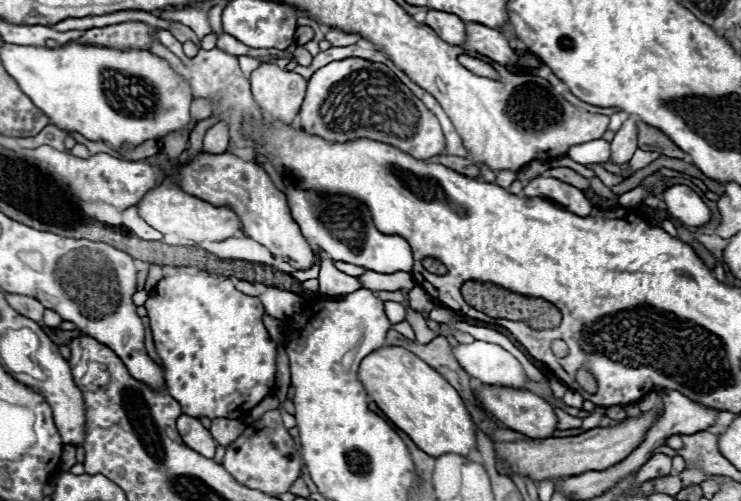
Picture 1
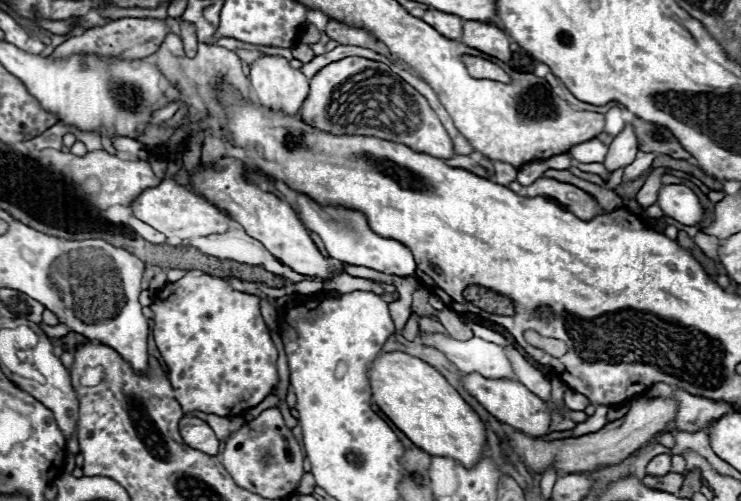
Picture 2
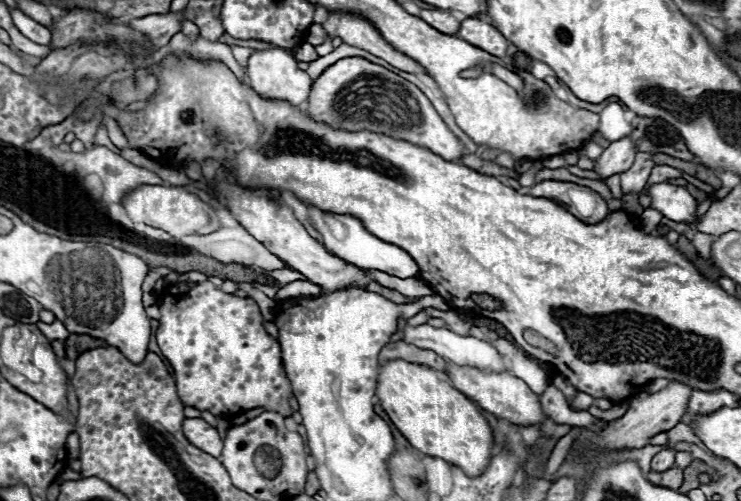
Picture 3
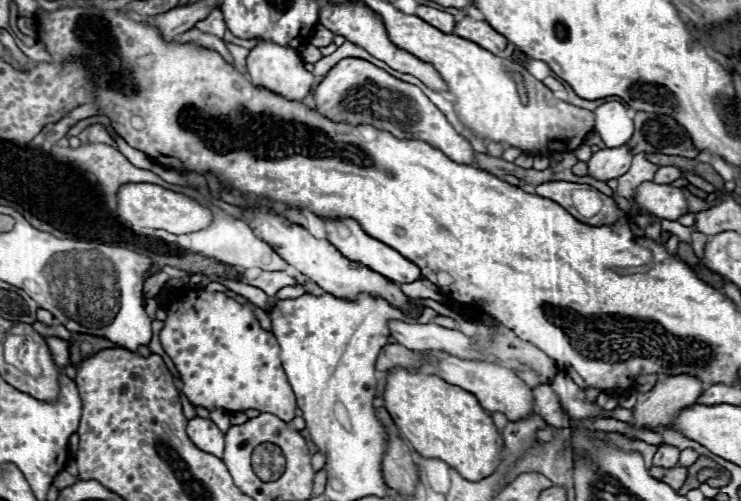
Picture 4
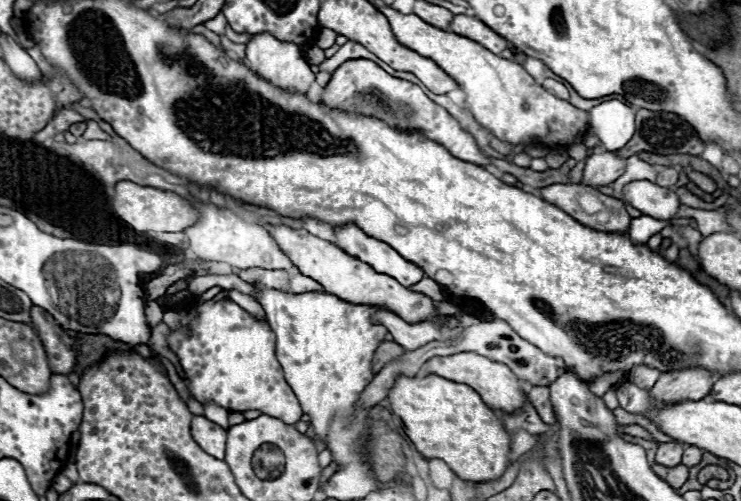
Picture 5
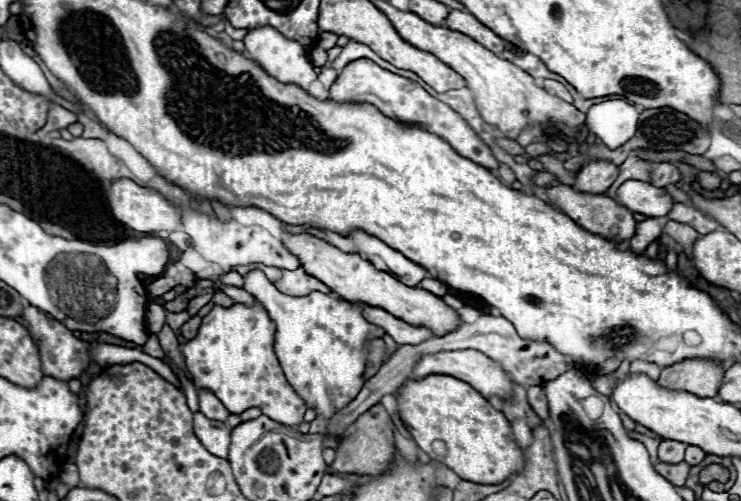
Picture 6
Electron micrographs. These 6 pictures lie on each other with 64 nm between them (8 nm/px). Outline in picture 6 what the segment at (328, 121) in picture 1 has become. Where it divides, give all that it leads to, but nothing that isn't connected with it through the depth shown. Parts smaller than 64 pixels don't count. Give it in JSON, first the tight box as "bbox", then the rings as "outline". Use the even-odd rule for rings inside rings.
{"bbox":[328,58,498,168],"outline":[[[368,58],[354,60],[344,66],[344,70],[338,74],[334,84],[330,86],[330,96],[328,100],[344,104],[344,102],[354,102],[354,104],[374,104],[384,116],[404,122],[404,124],[416,124],[430,134],[440,136],[446,140],[460,156],[484,166],[484,168],[498,168],[498,160],[492,156],[490,148],[476,136],[476,132],[456,114],[452,108],[448,108],[444,102],[432,98],[420,84],[402,78],[398,74],[392,74],[378,64],[374,64]]]}

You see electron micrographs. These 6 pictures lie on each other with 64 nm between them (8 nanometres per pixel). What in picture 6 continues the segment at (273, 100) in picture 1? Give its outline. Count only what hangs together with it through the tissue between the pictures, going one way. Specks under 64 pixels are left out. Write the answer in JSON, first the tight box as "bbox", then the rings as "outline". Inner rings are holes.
{"bbox":[244,26,316,90],"outline":[[[262,26],[262,28],[254,28],[246,34],[244,38],[244,44],[246,44],[246,56],[250,60],[254,60],[260,68],[264,68],[264,72],[268,76],[274,76],[278,82],[284,82],[284,84],[296,84],[300,86],[302,90],[308,90],[310,82],[316,80],[316,72],[314,72],[314,66],[312,62],[308,60],[308,54],[306,54],[306,48],[294,40],[288,40],[284,38],[282,34],[278,34],[278,30],[270,28],[270,26]]]}

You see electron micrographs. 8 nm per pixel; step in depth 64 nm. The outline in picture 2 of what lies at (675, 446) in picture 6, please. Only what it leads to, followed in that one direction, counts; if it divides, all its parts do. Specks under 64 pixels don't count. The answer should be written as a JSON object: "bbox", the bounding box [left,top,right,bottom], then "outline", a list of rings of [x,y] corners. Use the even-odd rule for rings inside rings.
{"bbox":[646,454,670,476],"outline":[[[658,454],[654,456],[648,466],[646,466],[646,474],[654,474],[654,476],[662,476],[670,472],[670,456],[668,454]]]}

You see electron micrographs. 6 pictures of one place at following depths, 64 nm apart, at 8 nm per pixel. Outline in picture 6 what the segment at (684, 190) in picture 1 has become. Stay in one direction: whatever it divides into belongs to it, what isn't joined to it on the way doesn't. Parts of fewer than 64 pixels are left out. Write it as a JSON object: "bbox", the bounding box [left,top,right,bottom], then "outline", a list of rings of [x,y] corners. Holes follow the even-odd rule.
{"bbox":[616,180,676,218],"outline":[[[640,180],[624,182],[618,188],[616,200],[628,210],[640,212],[650,218],[666,216],[676,204],[674,198],[664,188],[656,188],[650,182],[640,182]]]}

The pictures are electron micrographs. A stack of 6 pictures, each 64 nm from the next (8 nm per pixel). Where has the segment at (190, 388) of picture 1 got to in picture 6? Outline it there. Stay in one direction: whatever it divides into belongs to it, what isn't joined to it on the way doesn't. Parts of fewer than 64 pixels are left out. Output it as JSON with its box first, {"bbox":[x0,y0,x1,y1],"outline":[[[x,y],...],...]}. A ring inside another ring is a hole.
{"bbox":[180,304,306,426],"outline":[[[232,304],[228,308],[214,306],[202,318],[198,334],[180,344],[196,390],[210,390],[232,414],[260,408],[262,414],[280,424],[298,426],[304,418],[306,406],[282,374],[274,354],[274,332],[274,324],[262,304],[256,304],[254,308],[242,304]]]}

